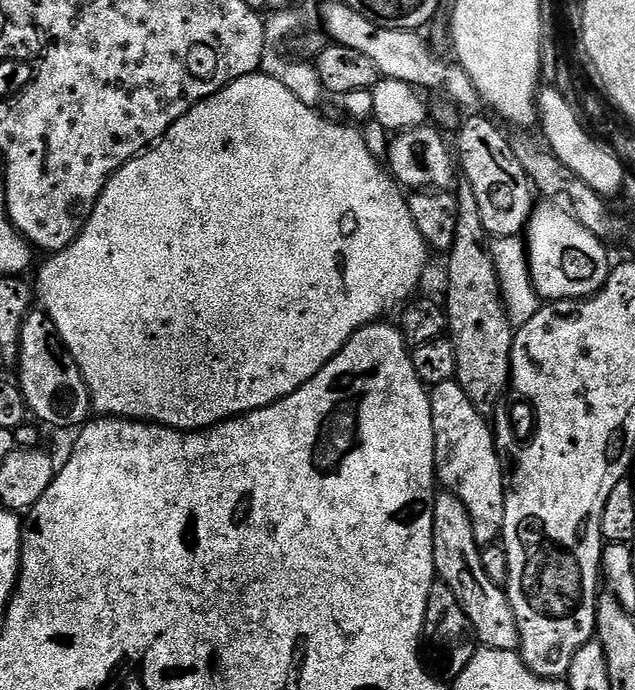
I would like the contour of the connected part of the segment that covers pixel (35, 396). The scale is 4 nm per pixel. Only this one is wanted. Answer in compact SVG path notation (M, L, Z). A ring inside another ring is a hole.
M29 312L22 326L20 355L18 357L18 383L29 413L41 425L53 424L56 428L79 429L89 419L92 399L86 382L74 362L74 358L64 347L56 328L49 320L47 312Z

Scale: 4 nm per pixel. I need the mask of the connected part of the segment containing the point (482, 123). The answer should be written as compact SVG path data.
M480 114L469 115L472 117L469 120L467 117L461 123L458 129L460 137L457 138L456 144L454 140L454 148L458 153L459 171L470 186L470 190L474 190L474 198L478 202L478 211L482 214L482 226L488 231L489 237L501 240L511 236L520 236L527 229L528 220L532 217L534 207L532 182L529 180L526 170L522 170L522 162L518 162L518 158L514 154L511 139L507 135L504 137L503 130L505 131L505 129L495 119L492 119L493 121L487 120L484 116L476 115Z

